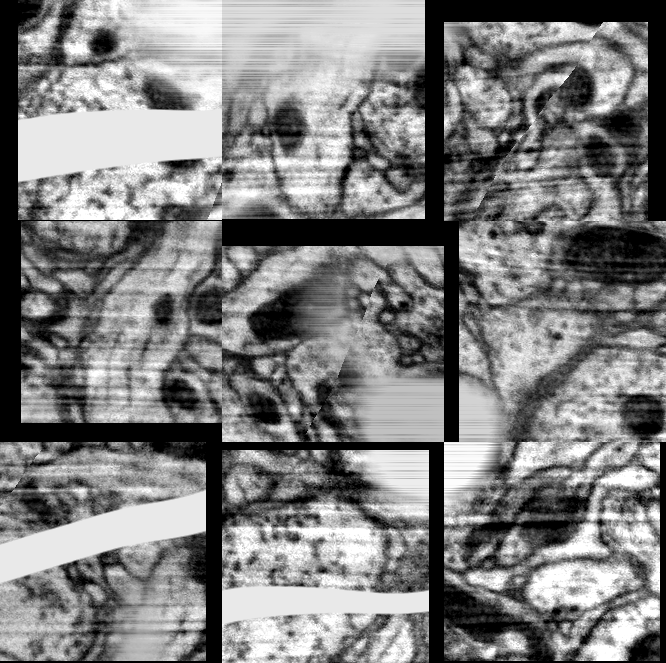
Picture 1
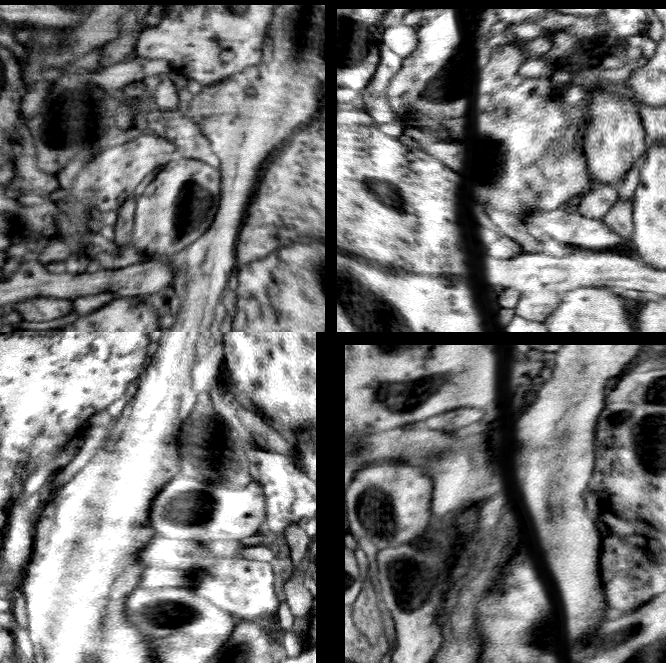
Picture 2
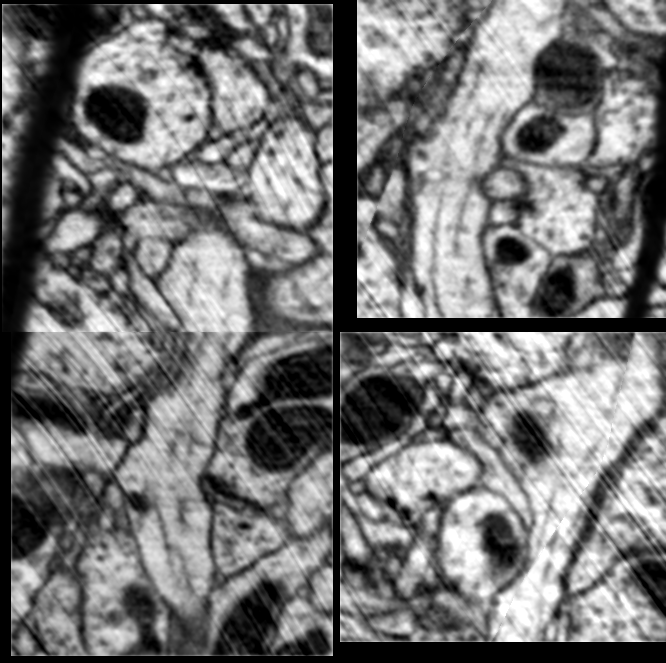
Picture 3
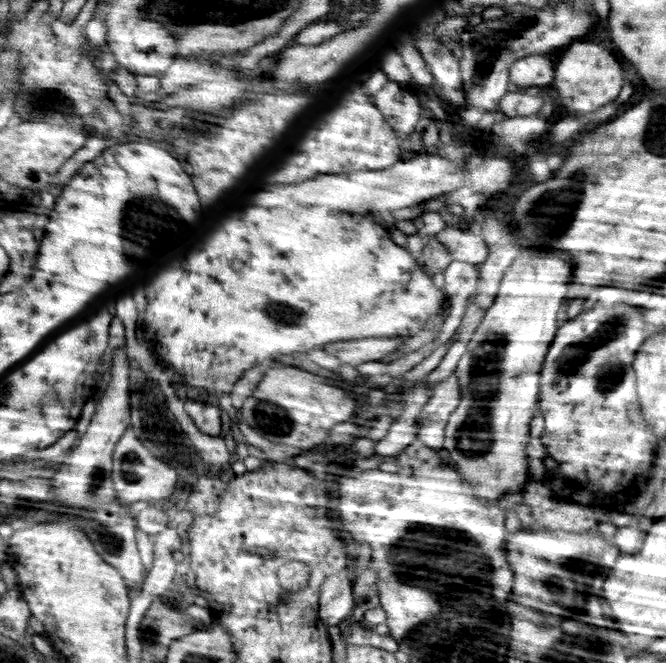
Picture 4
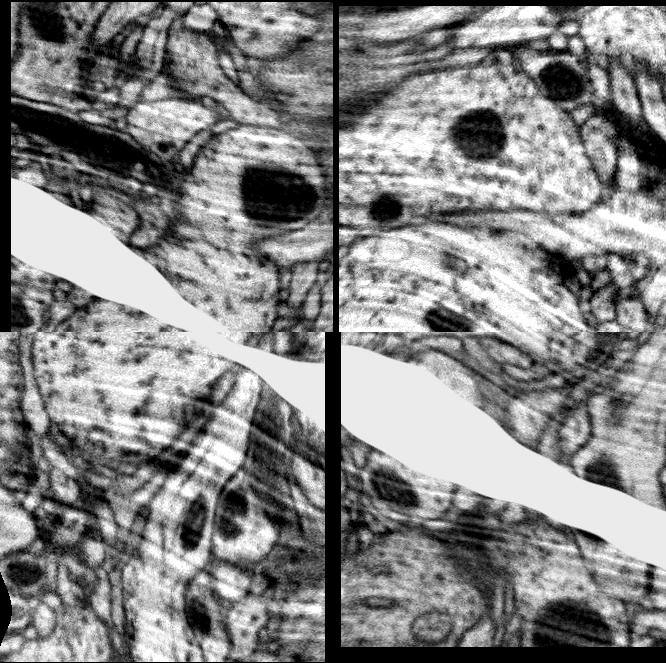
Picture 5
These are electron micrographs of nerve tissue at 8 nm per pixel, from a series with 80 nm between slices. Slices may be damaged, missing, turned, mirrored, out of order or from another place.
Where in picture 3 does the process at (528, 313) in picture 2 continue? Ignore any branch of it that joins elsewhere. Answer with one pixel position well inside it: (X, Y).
(153, 255)

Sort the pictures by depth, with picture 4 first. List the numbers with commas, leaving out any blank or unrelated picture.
4, 5, 1, 2, 3

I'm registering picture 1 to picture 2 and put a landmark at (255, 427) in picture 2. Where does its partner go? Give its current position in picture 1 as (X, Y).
(467, 42)

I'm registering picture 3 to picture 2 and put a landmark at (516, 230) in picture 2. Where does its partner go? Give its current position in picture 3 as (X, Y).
(141, 175)

